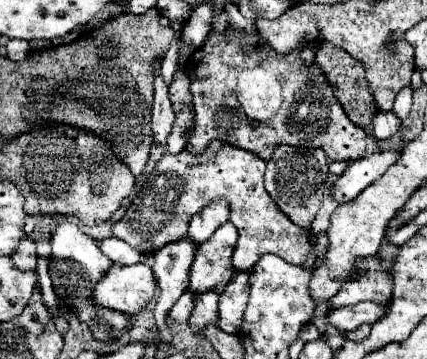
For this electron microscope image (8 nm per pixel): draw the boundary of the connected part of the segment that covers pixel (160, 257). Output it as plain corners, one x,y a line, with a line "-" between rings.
188,237
174,241
158,251
154,251
152,271
158,275
160,299
154,307
158,337
162,343
172,341
172,331
168,327
168,313
178,301
178,297
188,289
190,265
194,261
196,243

